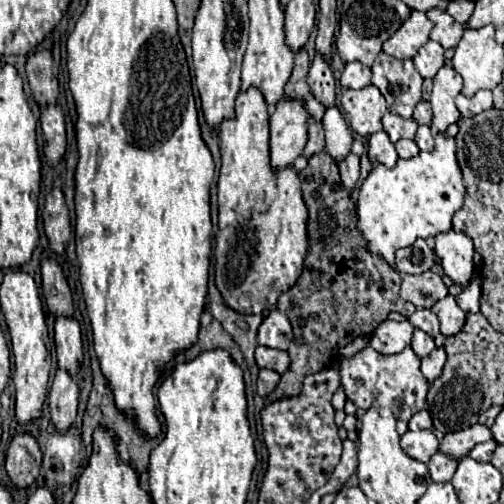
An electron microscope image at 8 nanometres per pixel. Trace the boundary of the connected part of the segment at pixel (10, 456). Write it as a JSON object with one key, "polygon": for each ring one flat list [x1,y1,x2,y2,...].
{"polygon":[[20,433,12,439,6,453,6,473,16,489,26,489,40,473,42,453,30,433]]}

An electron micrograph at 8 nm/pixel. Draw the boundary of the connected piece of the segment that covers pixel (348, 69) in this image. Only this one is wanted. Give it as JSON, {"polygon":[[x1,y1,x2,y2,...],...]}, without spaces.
{"polygon":[[352,61,352,63,346,63,342,77,340,77,340,83,346,89,362,89,362,87,370,85,370,77,372,77,370,67,366,67,358,61]]}

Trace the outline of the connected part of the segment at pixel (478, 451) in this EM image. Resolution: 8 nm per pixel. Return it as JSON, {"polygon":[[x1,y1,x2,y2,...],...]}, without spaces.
{"polygon":[[490,439,490,441,484,441,484,443,478,443,470,453,468,457,476,459,476,461,482,461,482,463,488,463,492,459,492,453,496,449,496,441]]}

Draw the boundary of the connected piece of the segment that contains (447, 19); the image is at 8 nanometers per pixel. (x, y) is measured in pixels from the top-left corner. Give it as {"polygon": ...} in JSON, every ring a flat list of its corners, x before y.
{"polygon":[[430,9,428,13,428,19,434,23,432,31,430,31,430,39,432,41,438,41,444,49,450,49,450,47,456,47,458,41,462,39,462,33,464,33,464,25,460,25,456,19,452,19,446,11,440,11,440,9]]}

